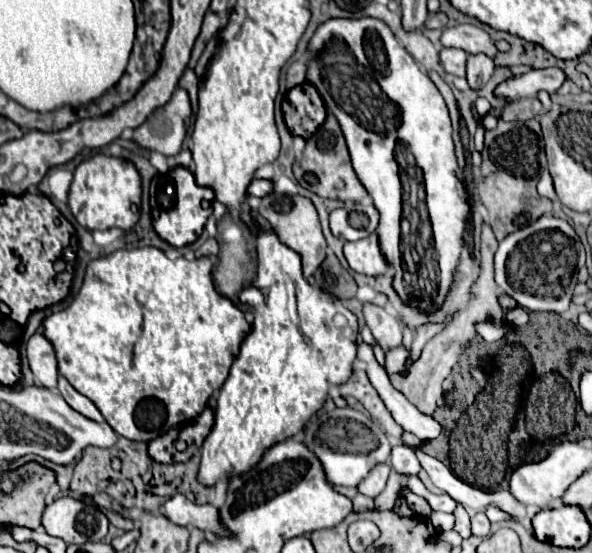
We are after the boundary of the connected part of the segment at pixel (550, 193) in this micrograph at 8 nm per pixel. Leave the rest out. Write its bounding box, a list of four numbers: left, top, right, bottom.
[538,173,556,201]

